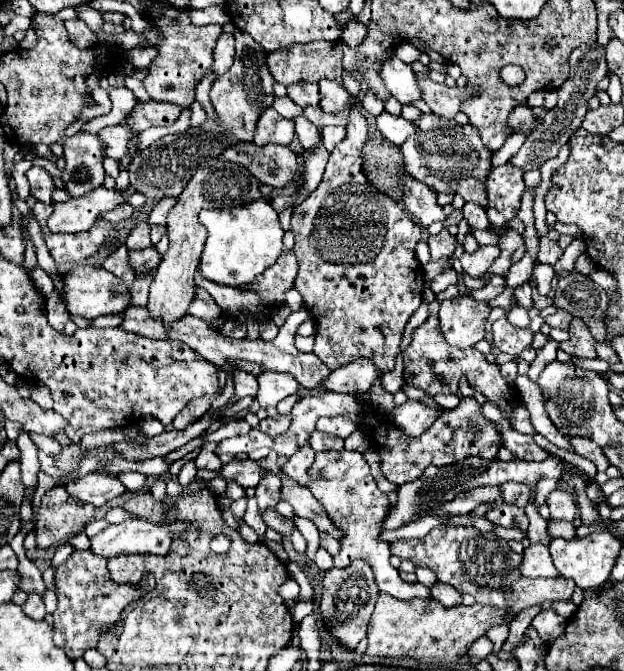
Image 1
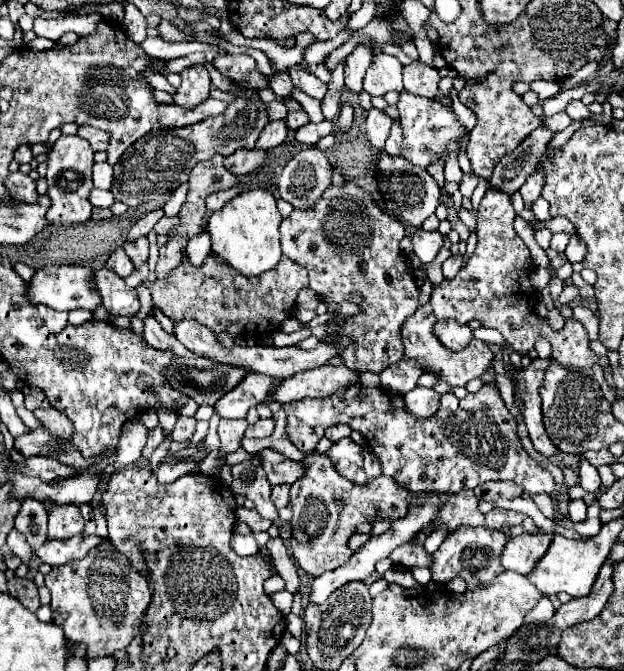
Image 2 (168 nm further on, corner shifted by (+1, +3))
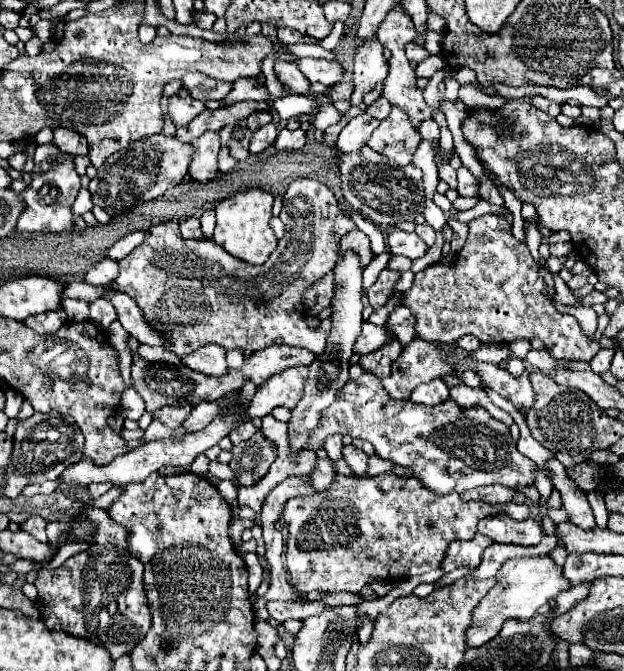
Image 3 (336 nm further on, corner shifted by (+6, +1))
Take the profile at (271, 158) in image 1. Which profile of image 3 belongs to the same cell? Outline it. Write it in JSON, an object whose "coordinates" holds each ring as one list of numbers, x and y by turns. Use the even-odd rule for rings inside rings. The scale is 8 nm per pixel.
{"coordinates":[[222,146,220,154,218,154,218,170,220,172,230,172,234,166,236,166,236,160,230,156,230,150]]}

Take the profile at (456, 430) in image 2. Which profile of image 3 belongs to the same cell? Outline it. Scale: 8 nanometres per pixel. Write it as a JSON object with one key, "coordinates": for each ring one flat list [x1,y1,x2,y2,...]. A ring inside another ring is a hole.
{"coordinates":[[364,372,356,380,350,380,344,386,342,394,338,394,338,400,334,402,334,406,326,410,326,418,322,420,322,426,318,426,318,430,314,430,314,434,310,436,310,450,320,450,328,434,350,434,352,438,362,438,372,442,376,456,412,468,414,476,436,494,448,494,448,492,462,494,470,488,488,486,488,484,524,488,524,486,532,486,536,476,536,464,516,450,516,444,510,438,510,430,502,422,494,420,482,406,462,408,452,398,446,398,446,402,440,402,436,406,420,406,410,400,392,400,386,394,378,376,368,372]]}

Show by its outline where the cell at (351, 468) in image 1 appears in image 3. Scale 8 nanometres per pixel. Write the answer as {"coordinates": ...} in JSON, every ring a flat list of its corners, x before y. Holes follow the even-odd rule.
{"coordinates":[[344,446,344,460,356,474,364,474,368,470,368,454,354,446]]}

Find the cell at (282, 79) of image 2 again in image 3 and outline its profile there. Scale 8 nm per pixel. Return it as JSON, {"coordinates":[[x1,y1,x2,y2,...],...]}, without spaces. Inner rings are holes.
{"coordinates":[[240,78,232,84,230,94,226,94,226,98,222,98,220,102,226,106,240,100,268,100,268,98,270,94,266,88,258,84,258,78]]}

